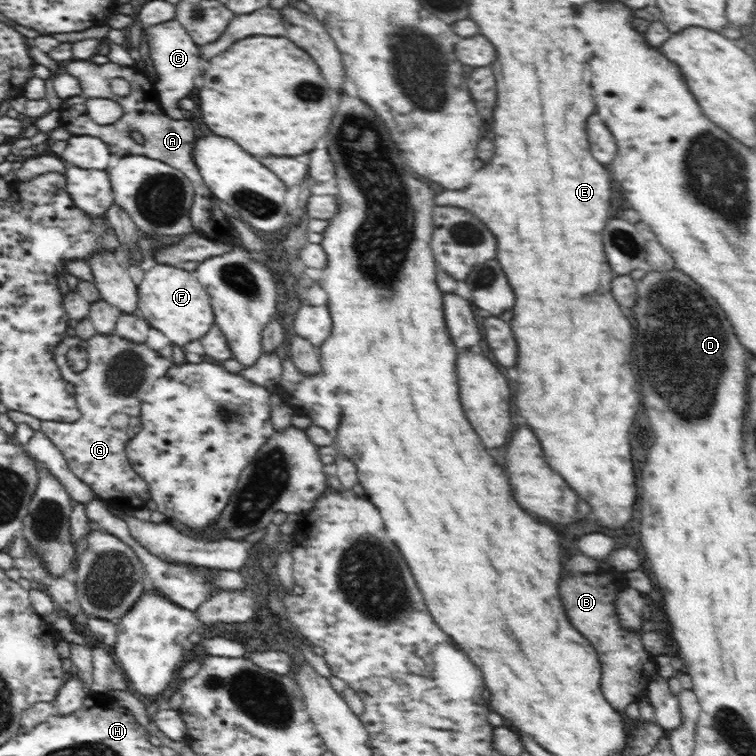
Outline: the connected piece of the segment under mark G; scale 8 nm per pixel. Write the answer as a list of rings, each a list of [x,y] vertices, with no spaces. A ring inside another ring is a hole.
[[[113,333],[109,336],[96,334],[92,339],[84,341],[76,336],[66,336],[63,342],[56,348],[54,358],[61,371],[64,381],[72,383],[75,387],[75,401],[81,417],[74,422],[41,421],[41,431],[60,450],[66,459],[70,471],[85,482],[99,498],[106,504],[117,508],[130,510],[143,507],[148,499],[151,499],[148,483],[133,469],[132,463],[125,454],[128,442],[140,430],[140,418],[138,418],[138,398],[146,388],[152,386],[152,382],[166,374],[166,370],[172,368],[172,357],[162,357],[146,343],[132,343]],[[74,347],[80,347],[88,354],[88,367],[83,372],[68,370],[66,361],[67,352]]]

